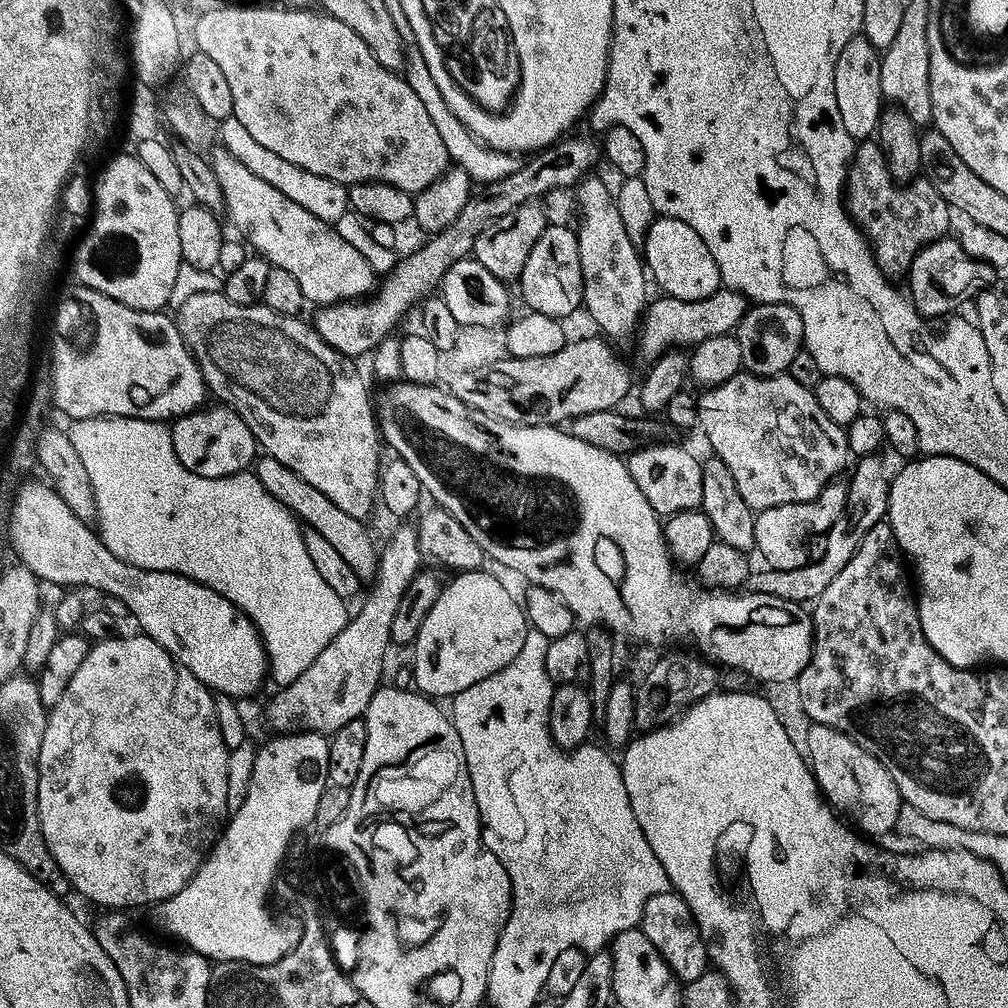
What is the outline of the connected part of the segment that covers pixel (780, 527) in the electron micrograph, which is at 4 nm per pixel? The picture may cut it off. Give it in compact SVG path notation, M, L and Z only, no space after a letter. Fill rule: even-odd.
M837 478L818 493L814 500L802 502L804 508L787 508L787 506L774 506L761 512L756 512L754 522L755 551L760 552L763 562L769 568L778 570L794 570L810 560L810 554L804 549L804 543L811 536L823 537L824 524L828 520L836 520L842 514L847 502L848 485L843 479Z

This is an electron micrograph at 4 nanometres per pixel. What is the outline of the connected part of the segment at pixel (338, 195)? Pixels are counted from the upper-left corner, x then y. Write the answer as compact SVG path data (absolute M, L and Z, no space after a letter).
M231 115L219 121L218 140L230 154L234 154L234 158L238 158L238 162L242 162L242 166L246 166L246 170L262 178L262 182L274 186L274 190L290 198L290 202L298 202L302 210L310 210L314 218L335 225L336 220L342 218L344 212L349 211L348 188L345 185L334 182L330 178L322 178L322 174L310 174L310 170L302 170L302 166L294 166L294 162L286 162L286 158L278 158L278 154L266 150L266 146L254 142L254 138L246 134L242 122L238 122L236 116Z

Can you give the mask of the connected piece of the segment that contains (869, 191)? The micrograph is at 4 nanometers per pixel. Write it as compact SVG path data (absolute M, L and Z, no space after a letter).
M864 142L853 151L852 162L848 166L846 181L846 210L848 214L860 225L872 252L876 256L878 266L890 278L903 277L914 262L916 255L930 242L943 240L949 235L948 223L954 217L953 209L938 194L938 190L927 178L916 178L909 183L897 183L887 168L886 158L876 142Z

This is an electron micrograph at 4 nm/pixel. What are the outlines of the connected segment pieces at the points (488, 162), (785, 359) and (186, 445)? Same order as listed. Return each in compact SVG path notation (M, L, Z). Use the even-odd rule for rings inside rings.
M414 46L407 49L406 63L402 72L407 79L410 90L414 90L414 94L418 94L418 98L422 101L422 106L426 106L426 111L430 113L430 118L433 120L438 134L442 137L442 143L446 145L449 161L455 167L464 170L472 182L480 186L498 182L499 179L505 178L506 175L512 174L520 168L522 160L519 155L499 148L490 148L487 144L483 144L457 118L454 110L450 110L450 106L446 106L446 98L442 98L442 92L438 90L438 86L434 86L434 78L430 78L430 70L426 70L426 62L422 58L422 54Z
M753 303L748 313L738 322L734 333L742 350L743 371L754 376L778 376L789 371L796 355L804 348L802 318L796 308L789 304Z
M217 403L216 408L208 407L171 421L172 449L178 462L202 478L222 478L249 471L258 456L258 445L250 426L246 426L246 422L242 422L239 414L227 404Z

